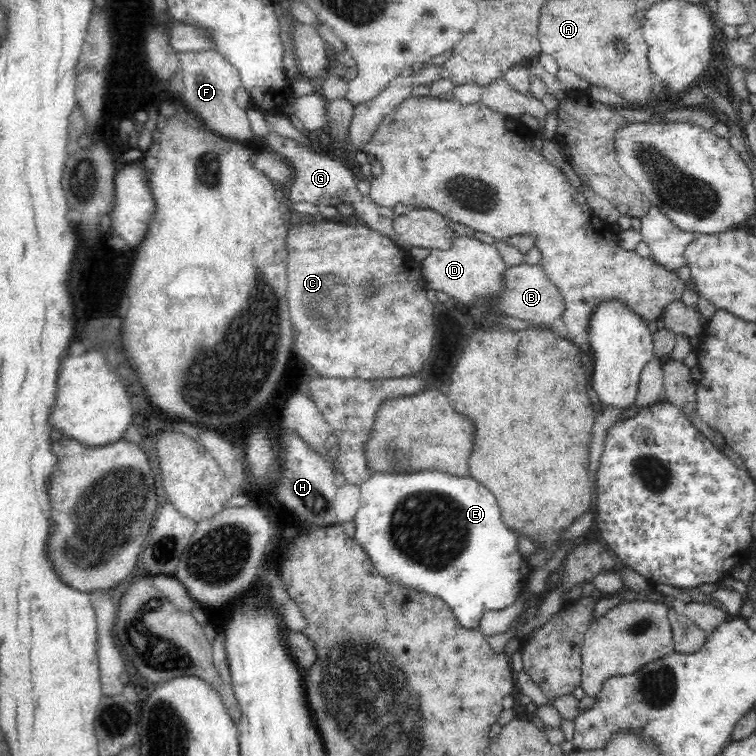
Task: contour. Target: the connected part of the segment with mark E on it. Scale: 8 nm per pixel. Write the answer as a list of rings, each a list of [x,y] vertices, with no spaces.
[[[426,469],[421,471],[399,472],[370,472],[370,478],[360,485],[359,507],[355,514],[355,539],[360,543],[360,546],[370,561],[374,563],[374,567],[378,569],[380,575],[384,575],[386,579],[390,579],[392,583],[400,583],[402,587],[410,587],[416,591],[426,591],[434,597],[444,600],[444,603],[452,609],[454,618],[458,619],[458,623],[466,629],[479,628],[479,622],[482,614],[486,611],[497,611],[510,606],[516,602],[516,598],[523,592],[527,586],[528,575],[532,571],[532,566],[524,559],[518,552],[518,533],[510,528],[506,528],[502,524],[500,518],[500,510],[496,504],[494,494],[484,488],[482,484],[478,484],[476,480],[468,478],[460,478],[452,476],[450,473],[442,471],[428,471]]]

